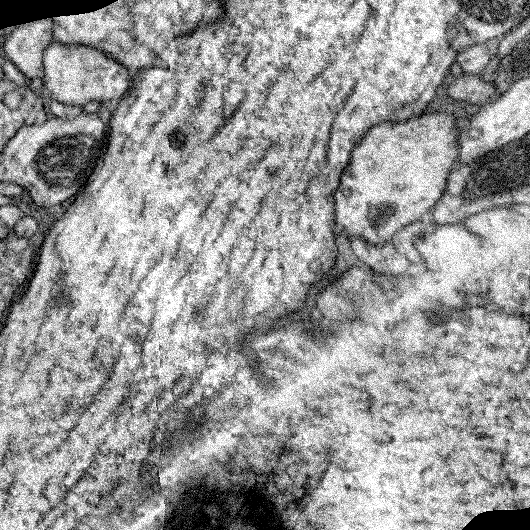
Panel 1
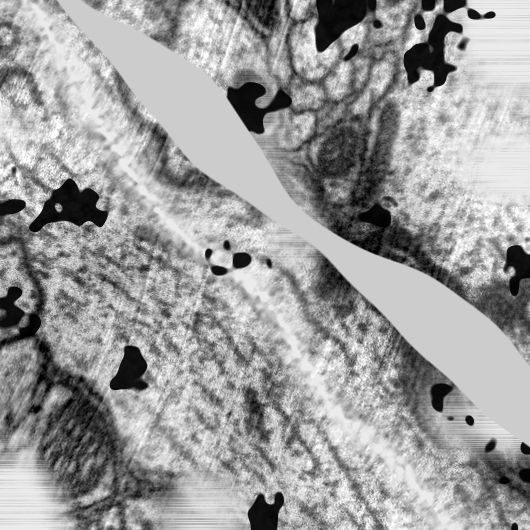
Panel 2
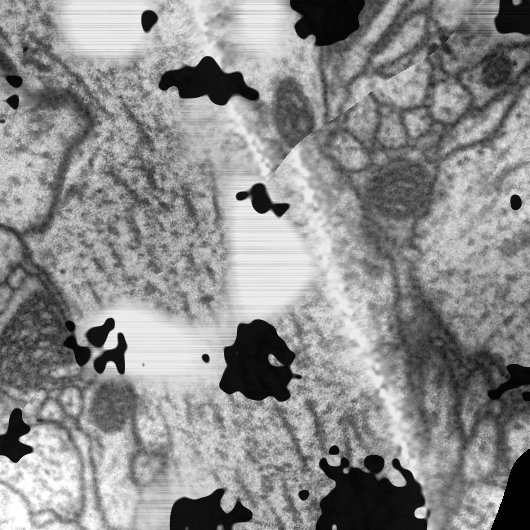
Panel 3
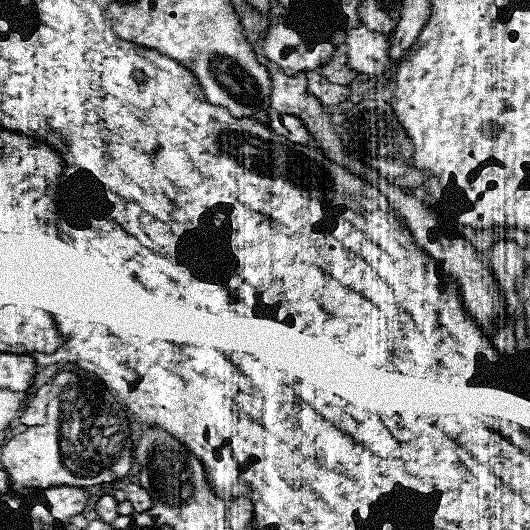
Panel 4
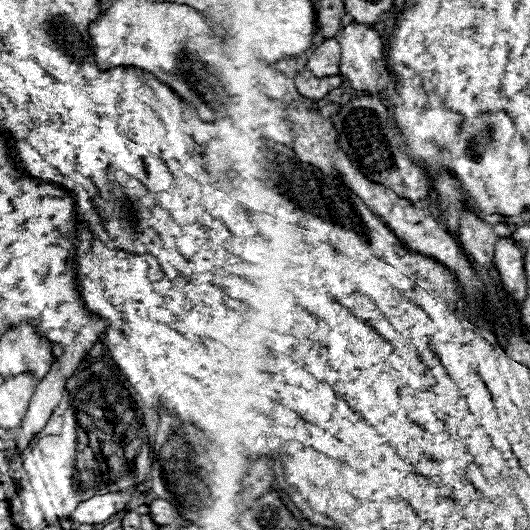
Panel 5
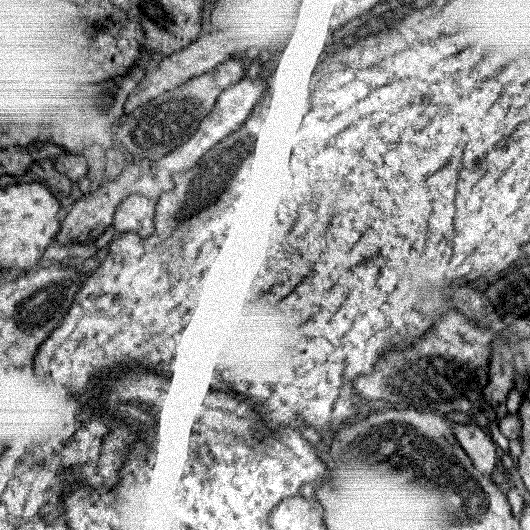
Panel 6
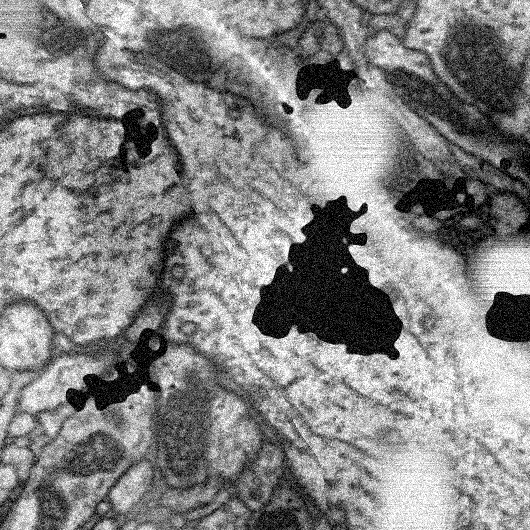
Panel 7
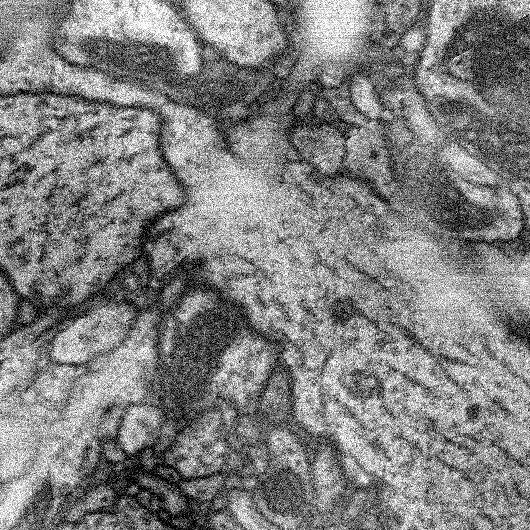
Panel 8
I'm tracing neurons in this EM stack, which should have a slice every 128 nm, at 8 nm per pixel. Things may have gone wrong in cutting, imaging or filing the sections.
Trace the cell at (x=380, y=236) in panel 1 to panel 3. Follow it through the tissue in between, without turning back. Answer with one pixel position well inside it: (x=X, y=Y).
(x=277, y=57)

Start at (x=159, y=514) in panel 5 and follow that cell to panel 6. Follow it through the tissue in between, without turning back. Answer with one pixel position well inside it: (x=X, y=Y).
(x=501, y=379)

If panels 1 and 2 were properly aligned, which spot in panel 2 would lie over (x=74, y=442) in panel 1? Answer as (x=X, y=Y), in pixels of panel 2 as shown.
(x=353, y=510)

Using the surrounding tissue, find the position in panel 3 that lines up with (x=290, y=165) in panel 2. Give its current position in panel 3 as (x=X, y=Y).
(x=332, y=181)

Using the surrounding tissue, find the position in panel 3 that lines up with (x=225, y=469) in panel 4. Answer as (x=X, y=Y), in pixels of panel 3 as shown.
(x=167, y=413)

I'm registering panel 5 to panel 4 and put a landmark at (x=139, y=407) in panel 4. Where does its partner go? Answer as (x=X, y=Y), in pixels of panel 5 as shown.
(x=156, y=414)

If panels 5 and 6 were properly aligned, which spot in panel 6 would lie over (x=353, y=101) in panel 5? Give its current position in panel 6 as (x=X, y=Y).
(x=117, y=147)

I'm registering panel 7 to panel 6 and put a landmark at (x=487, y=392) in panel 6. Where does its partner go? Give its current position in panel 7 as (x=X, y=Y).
(x=175, y=513)

